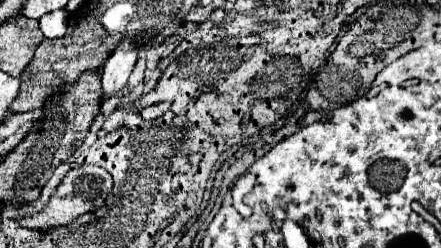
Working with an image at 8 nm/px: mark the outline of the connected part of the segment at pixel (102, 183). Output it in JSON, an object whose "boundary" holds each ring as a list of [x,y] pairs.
{"boundary":[[[96,165],[74,167],[60,181],[60,185],[56,187],[56,191],[50,197],[50,203],[40,213],[18,219],[18,223],[24,225],[26,229],[36,229],[36,231],[46,231],[46,229],[52,229],[58,225],[66,225],[66,223],[74,221],[78,215],[98,209],[110,191],[112,191],[112,175],[106,169],[96,167]]]}

